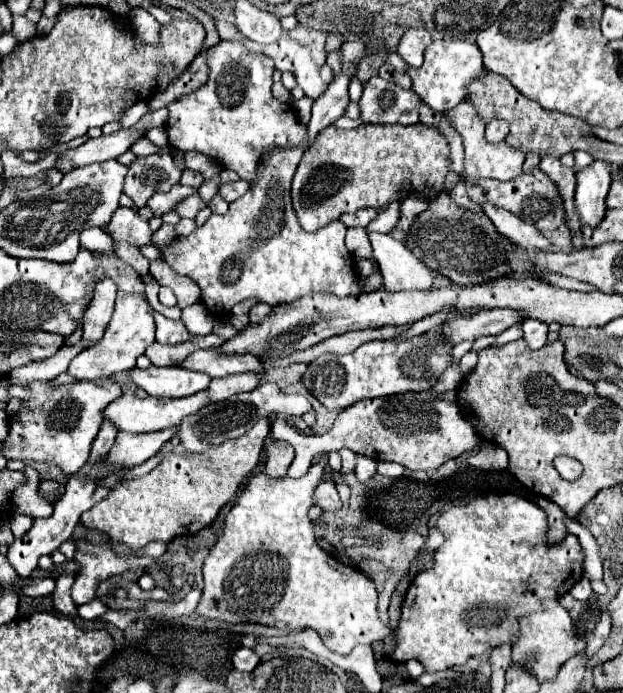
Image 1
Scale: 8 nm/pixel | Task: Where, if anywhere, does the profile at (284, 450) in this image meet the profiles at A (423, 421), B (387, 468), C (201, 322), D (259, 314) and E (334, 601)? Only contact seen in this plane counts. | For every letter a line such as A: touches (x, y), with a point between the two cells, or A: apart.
A: touches (291, 445)
B: apart
C: apart
D: apart
E: touches (274, 476)

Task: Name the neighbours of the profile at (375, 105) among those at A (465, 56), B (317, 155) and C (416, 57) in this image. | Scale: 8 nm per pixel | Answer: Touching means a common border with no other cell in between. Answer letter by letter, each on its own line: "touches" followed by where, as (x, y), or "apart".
A: touches (418, 95)
B: touches (394, 123)
C: apart

